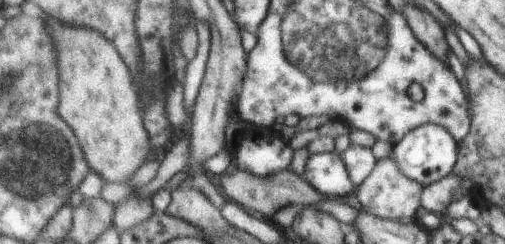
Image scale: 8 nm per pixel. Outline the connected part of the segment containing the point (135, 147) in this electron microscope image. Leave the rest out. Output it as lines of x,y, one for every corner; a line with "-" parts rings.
48,18
48,31
59,49
61,67
61,105
59,113
73,125
93,171
106,182
126,183
137,173
152,152
152,140
145,127
137,93
128,62
109,37
85,25
69,25

